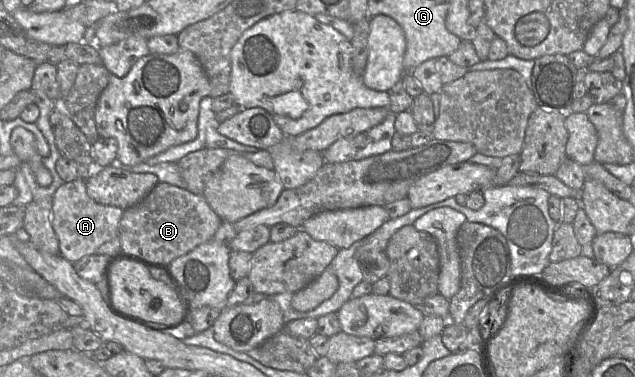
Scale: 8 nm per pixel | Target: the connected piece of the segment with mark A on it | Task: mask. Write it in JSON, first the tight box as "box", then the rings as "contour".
{"box":[51,179,124,263],"contour":[[[76,179],[61,185],[53,195],[51,222],[58,237],[60,254],[74,263],[84,256],[97,254],[104,243],[119,236],[119,224],[124,209],[104,205],[92,199],[86,189],[86,181]]]}

